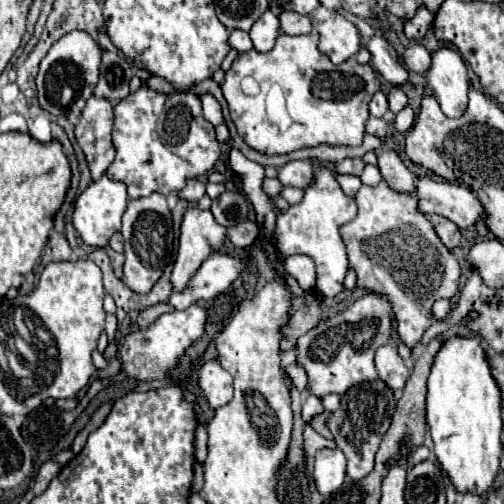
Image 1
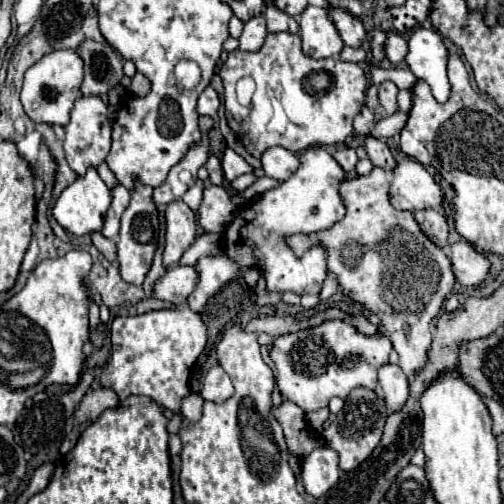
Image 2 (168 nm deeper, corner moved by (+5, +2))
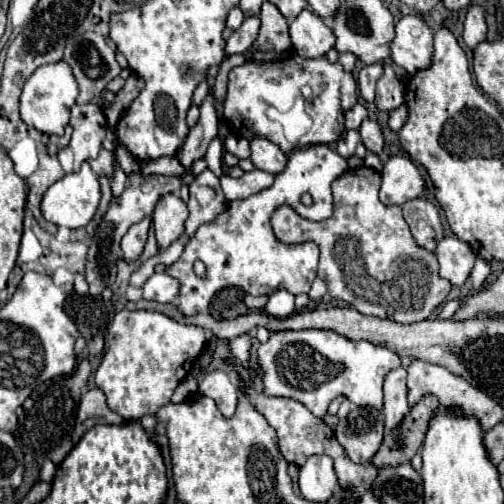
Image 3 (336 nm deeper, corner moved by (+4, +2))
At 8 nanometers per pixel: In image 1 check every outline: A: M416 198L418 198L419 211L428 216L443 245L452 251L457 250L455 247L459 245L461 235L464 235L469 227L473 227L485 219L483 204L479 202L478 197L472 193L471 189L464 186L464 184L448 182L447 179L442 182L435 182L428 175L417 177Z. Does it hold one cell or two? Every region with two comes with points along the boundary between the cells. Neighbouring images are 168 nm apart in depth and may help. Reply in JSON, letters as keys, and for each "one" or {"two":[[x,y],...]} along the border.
{"A":{"two":[[428,216],[432,213],[446,216],[464,231]]}}

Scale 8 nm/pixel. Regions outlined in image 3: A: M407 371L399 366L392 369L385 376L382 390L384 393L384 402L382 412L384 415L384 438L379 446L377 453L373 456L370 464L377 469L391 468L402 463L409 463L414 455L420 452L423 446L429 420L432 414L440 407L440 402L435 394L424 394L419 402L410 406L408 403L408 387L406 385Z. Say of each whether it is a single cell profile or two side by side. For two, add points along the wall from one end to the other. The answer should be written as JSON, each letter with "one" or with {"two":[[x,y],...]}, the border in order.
{"A":{"two":[[410,406],[397,424],[390,429],[384,430]]}}

